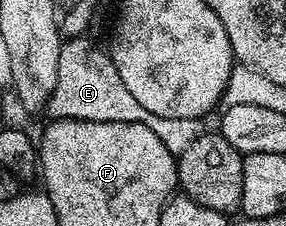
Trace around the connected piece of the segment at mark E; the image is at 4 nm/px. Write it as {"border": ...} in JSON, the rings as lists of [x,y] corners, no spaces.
{"border":[[[89,37],[68,38],[62,42],[59,54],[59,68],[56,75],[56,86],[48,99],[45,113],[51,119],[75,118],[76,120],[92,120],[93,122],[115,122],[116,124],[132,124],[142,122],[160,140],[164,140],[164,148],[168,152],[179,155],[202,134],[207,133],[207,123],[201,118],[188,120],[172,120],[164,116],[156,116],[136,104],[132,92],[128,92],[124,80],[120,80],[120,72],[116,72],[116,64],[105,49],[93,46]]]}

